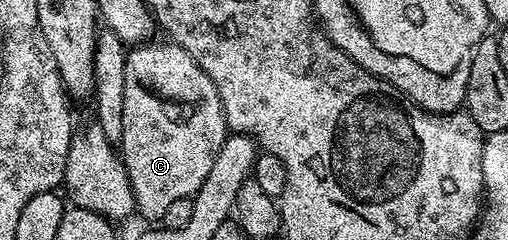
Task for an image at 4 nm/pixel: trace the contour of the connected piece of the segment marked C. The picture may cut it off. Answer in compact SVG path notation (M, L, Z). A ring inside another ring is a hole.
M142 42L128 49L125 57L126 84L123 86L123 136L119 155L125 164L127 178L131 182L133 197L137 203L135 212L145 220L159 222L164 212L179 198L197 195L203 178L211 170L214 155L223 146L227 129L223 106L219 94L203 74L203 70L183 50L183 46L172 42Z

